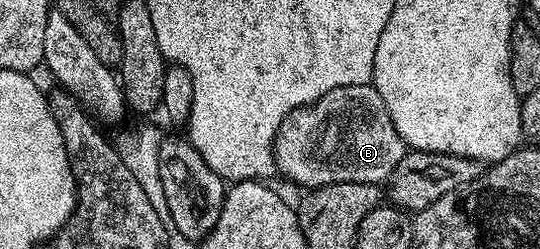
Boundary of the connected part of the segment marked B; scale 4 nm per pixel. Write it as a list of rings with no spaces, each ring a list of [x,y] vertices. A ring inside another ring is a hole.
[[[349,85],[333,89],[310,107],[298,107],[285,117],[279,127],[274,148],[276,170],[293,182],[300,183],[303,189],[334,183],[382,184],[390,180],[393,169],[397,169],[409,150],[401,133],[397,133],[393,125],[393,117],[389,117],[389,109],[385,109],[385,101],[381,101],[381,93],[377,93],[373,85]]]

